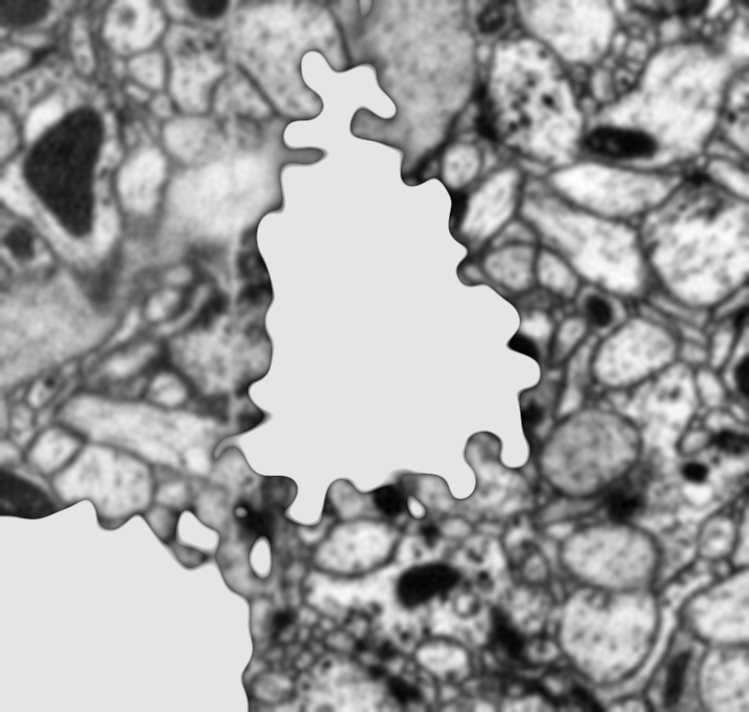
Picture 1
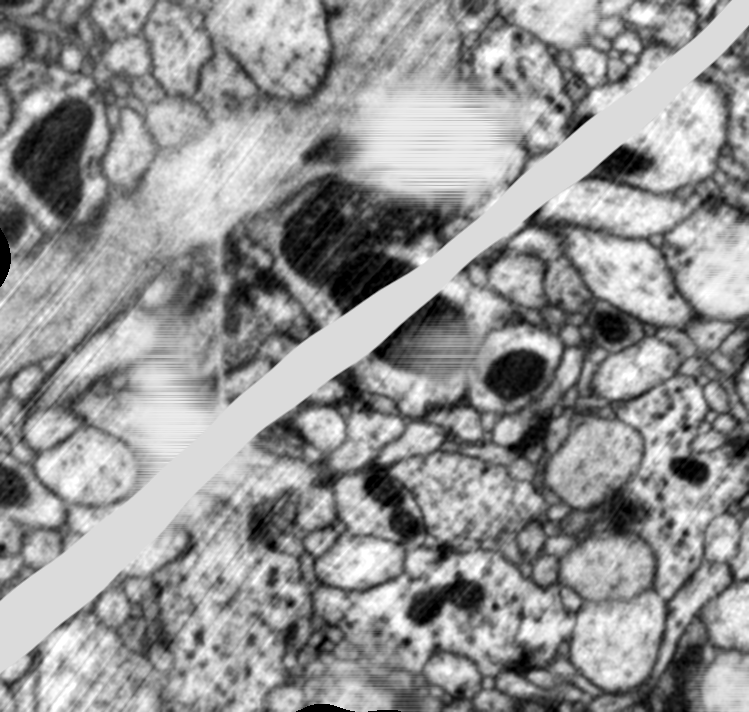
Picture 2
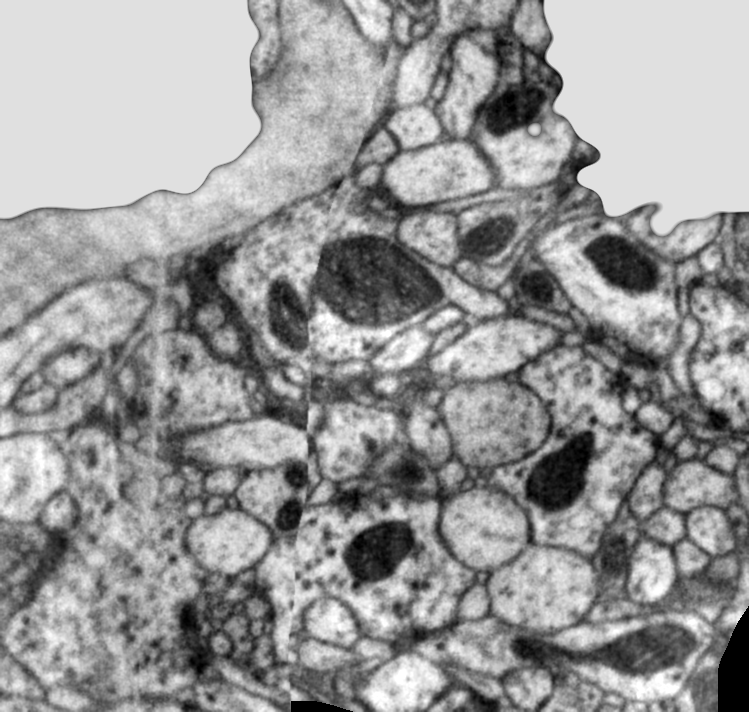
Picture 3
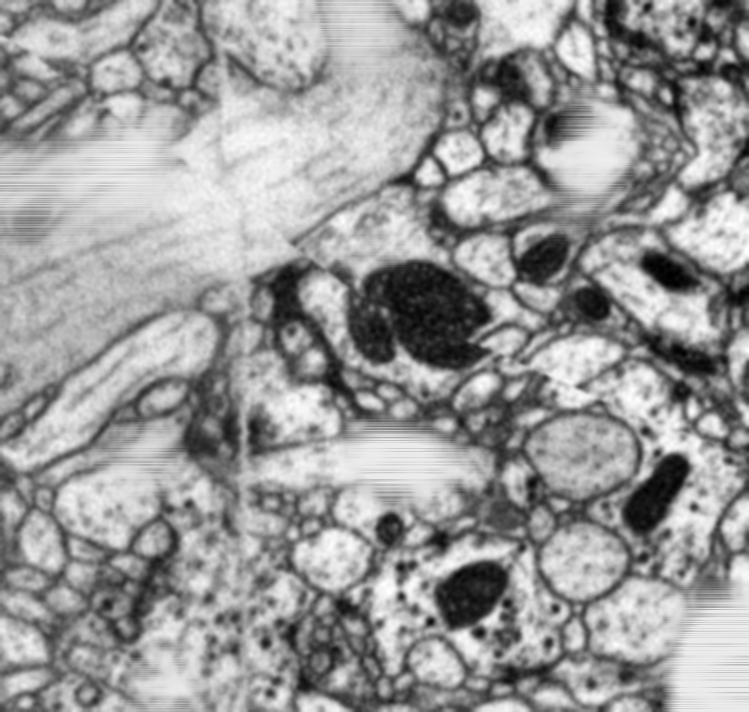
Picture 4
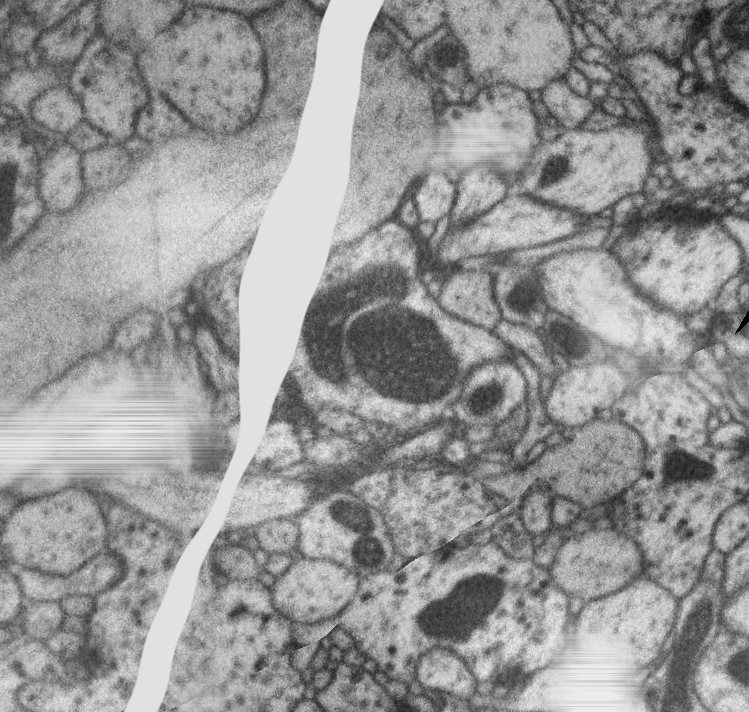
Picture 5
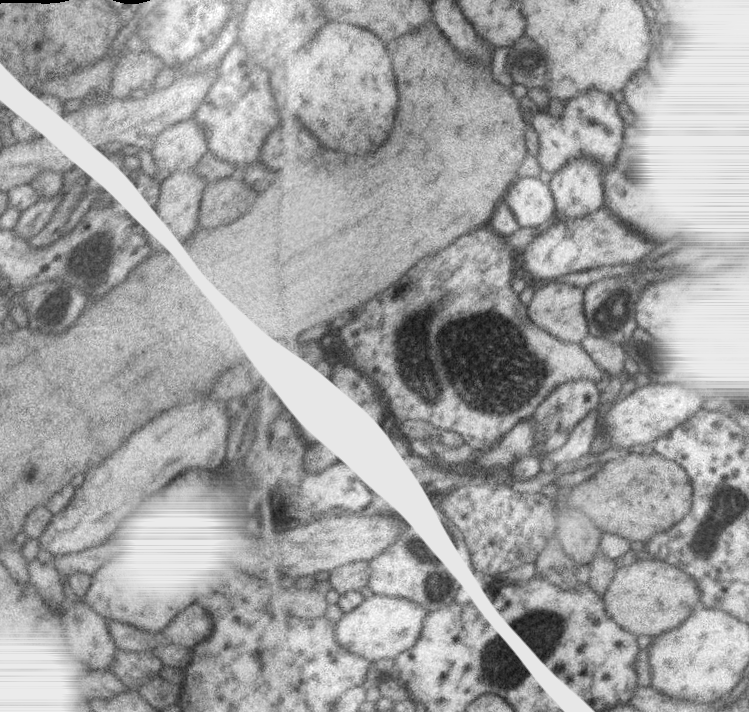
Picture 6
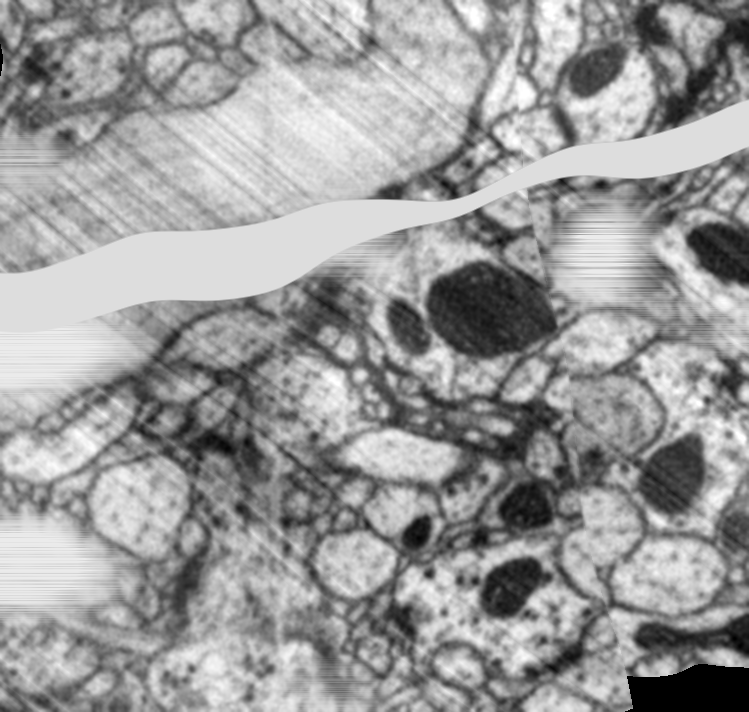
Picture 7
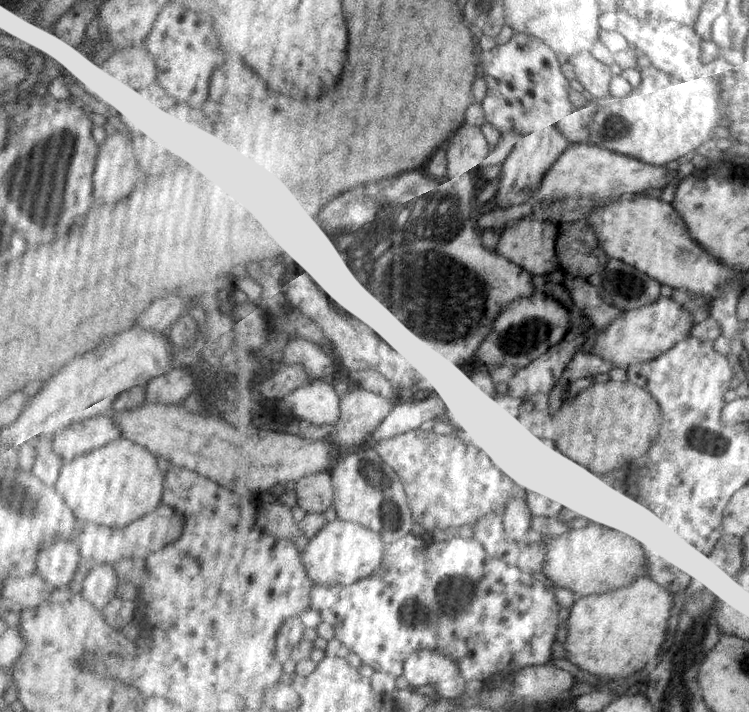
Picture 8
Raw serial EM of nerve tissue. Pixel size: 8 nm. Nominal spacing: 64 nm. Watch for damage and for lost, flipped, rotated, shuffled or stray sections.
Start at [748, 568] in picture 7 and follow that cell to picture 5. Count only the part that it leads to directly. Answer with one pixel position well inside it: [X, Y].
[748, 561]

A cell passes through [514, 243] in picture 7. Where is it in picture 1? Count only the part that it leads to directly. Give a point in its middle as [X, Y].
[514, 268]

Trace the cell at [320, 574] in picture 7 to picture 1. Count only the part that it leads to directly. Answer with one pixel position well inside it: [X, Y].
[357, 547]

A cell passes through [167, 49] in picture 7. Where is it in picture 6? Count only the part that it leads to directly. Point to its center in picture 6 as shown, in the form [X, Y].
[177, 213]

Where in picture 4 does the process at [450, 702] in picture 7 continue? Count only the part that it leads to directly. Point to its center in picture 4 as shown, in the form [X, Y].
[424, 698]

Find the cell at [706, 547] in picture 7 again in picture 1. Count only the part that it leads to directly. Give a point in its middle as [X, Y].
[608, 644]

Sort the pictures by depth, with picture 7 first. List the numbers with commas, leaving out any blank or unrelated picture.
7, 3, 4, 6, 5, 8, 2, 1

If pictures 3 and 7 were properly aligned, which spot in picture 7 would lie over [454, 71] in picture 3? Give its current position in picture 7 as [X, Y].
[541, 34]

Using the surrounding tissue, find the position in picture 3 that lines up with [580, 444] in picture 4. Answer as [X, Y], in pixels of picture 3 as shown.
[493, 411]

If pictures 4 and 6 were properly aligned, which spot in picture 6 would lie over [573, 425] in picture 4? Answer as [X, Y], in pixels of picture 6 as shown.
[622, 467]

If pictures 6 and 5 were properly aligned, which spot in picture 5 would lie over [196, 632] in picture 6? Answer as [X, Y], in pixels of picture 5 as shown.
[103, 580]

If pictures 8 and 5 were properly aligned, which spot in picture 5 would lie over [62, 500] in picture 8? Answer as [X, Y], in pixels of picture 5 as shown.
[9, 546]

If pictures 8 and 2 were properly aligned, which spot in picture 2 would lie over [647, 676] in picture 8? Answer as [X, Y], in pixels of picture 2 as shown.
[647, 685]

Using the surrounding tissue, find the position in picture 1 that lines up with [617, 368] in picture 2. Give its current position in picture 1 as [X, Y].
[605, 353]

